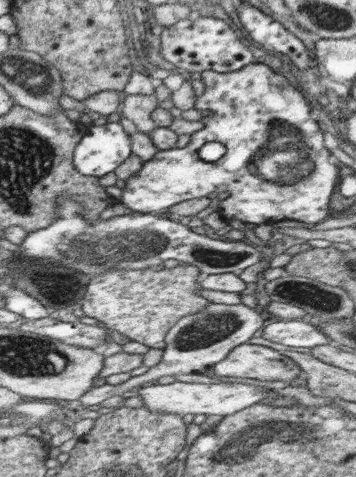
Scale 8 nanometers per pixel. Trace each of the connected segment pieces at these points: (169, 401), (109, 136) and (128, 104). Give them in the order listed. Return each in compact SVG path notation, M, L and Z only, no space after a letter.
M172 382L172 384L155 384L148 388L141 387L135 391L136 395L142 397L144 406L153 412L163 414L180 414L181 416L192 415L218 415L222 417L230 416L263 402L268 397L268 392L262 386L252 386L252 384L242 384L242 382L230 382L224 384L186 384L184 382Z
M110 120L101 126L87 126L86 134L74 149L73 164L84 176L101 177L108 172L114 172L131 153L130 135L125 132L118 120Z
M130 94L124 98L123 117L132 120L138 131L149 134L157 126L151 114L158 107L158 99L153 94Z

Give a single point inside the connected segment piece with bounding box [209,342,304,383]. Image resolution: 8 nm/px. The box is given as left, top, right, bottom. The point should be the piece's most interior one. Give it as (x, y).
(247, 360)

